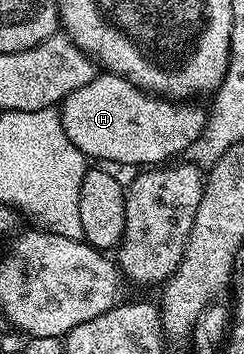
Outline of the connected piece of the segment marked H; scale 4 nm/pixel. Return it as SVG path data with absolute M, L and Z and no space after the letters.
M108 71L98 72L87 87L79 87L79 91L71 91L59 106L63 131L67 139L79 151L85 154L86 158L95 160L97 163L109 163L114 161L117 165L141 165L137 167L157 167L170 159L177 159L187 151L191 143L199 138L204 130L207 118L206 110L201 110L193 103L178 103L173 99L166 99L160 95L146 93L138 85L132 85L125 77L120 77Z

